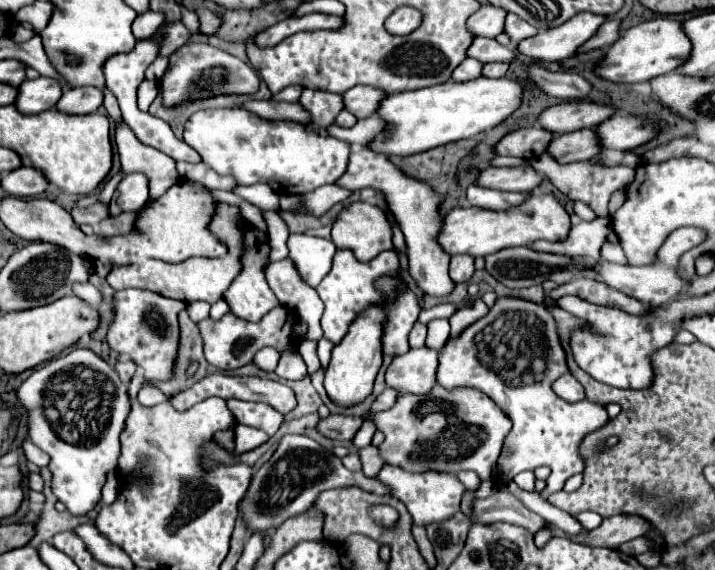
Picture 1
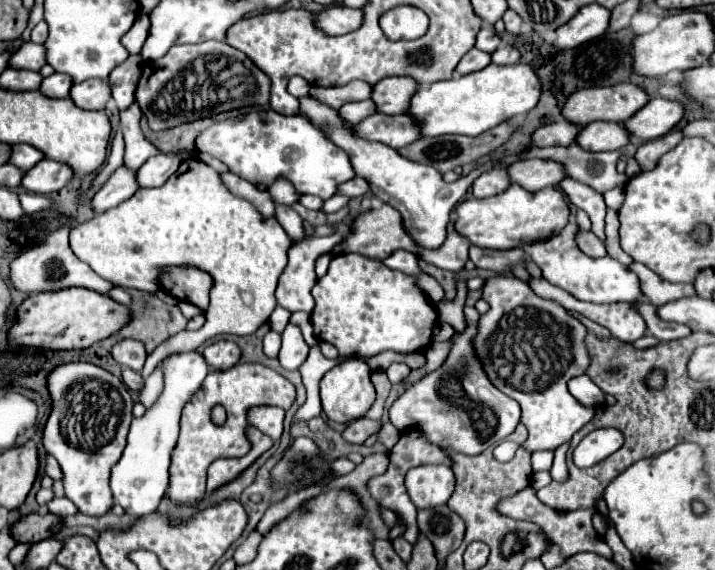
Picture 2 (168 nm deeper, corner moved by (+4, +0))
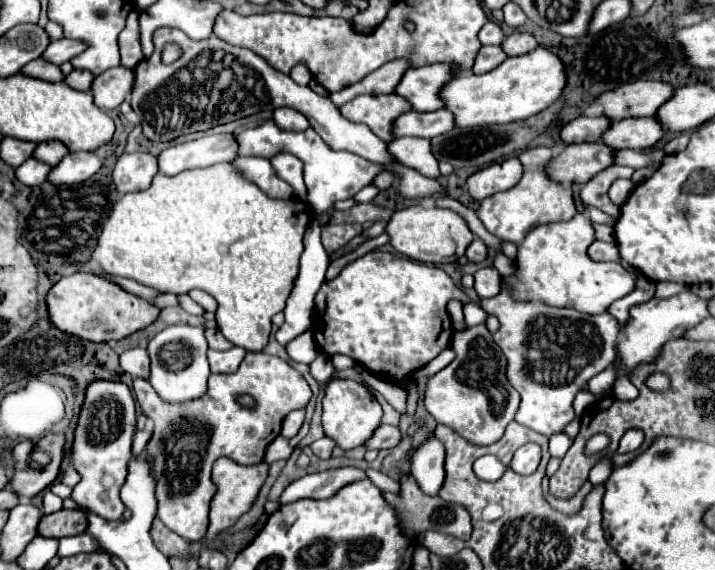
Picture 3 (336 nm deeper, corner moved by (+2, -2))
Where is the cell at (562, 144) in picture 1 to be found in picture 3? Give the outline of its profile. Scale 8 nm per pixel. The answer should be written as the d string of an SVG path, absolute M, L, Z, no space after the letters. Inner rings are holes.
M656 117L612 121L602 135L602 143L610 149L652 149L664 137L662 125Z

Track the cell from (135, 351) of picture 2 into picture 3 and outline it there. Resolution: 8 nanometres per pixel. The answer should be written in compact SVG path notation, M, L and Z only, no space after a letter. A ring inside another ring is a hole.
M128 349L120 355L120 367L132 377L148 379L150 375L150 357L146 349Z

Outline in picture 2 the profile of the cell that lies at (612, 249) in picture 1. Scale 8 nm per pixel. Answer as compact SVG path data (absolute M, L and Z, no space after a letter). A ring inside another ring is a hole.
M632 263L630 267L638 279L640 279L640 289L646 301L650 301L652 305L662 305L668 303L672 299L680 299L680 297L688 297L688 295L696 295L692 285L684 285L684 283L668 283L662 277L658 277L654 271L642 267L640 263Z

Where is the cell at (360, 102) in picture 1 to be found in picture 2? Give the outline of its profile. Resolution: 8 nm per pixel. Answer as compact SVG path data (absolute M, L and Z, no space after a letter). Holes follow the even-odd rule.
M386 77L372 89L372 101L380 113L398 115L408 111L408 101L416 93L418 83L412 77Z

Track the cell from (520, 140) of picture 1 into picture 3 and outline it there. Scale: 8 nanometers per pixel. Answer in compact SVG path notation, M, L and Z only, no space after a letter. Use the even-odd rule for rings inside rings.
M576 117L574 121L566 123L560 131L560 139L566 145L572 143L594 143L600 139L602 131L606 131L606 127L610 125L610 121L606 117Z

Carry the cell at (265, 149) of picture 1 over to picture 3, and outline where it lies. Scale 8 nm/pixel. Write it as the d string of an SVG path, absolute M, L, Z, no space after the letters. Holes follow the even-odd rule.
M272 119L254 127L254 129L244 129L242 133L234 135L236 143L238 143L238 157L266 157L272 159L278 153L290 153L294 157L298 157L304 163L304 183L308 189L308 203L316 213L324 213L328 211L336 201L344 201L354 197L362 187L370 185L370 179L374 179L374 175L378 175L382 171L382 167L374 167L374 163L366 163L366 159L352 155L348 151L334 151L330 149L326 143L322 143L322 139L318 139L318 133L308 127L306 131L284 131L280 129Z

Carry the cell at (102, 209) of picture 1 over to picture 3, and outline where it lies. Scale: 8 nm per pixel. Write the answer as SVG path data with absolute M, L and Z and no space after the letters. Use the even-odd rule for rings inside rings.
M124 153L122 157L118 157L118 163L112 171L112 181L116 185L118 193L134 193L134 191L144 191L150 187L152 177L158 173L158 161L154 155L150 153Z

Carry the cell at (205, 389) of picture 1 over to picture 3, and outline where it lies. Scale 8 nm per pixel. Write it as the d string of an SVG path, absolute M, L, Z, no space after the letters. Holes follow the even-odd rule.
M246 353L244 361L240 363L236 373L230 375L210 375L208 379L208 393L198 399L184 403L182 407L174 407L168 403L162 403L162 399L152 391L152 385L148 379L134 379L134 395L144 411L146 417L154 421L154 435L150 443L146 445L146 451L154 453L154 471L158 479L156 497L158 497L158 519L172 531L176 531L184 539L200 539L206 535L208 527L208 507L210 499L214 497L214 483L210 481L212 463L218 457L230 457L232 461L238 461L242 465L254 465L264 459L264 449L268 443L272 443L280 433L282 419L294 411L304 409L310 399L310 387L304 381L304 377L292 369L286 361L274 355L266 353ZM246 393L254 399L254 407L244 407L238 397Z

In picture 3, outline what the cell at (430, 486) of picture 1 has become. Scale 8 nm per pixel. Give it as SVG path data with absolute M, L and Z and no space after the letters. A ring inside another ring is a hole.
M432 437L412 457L410 475L416 479L422 493L436 497L444 485L444 447L442 443Z

